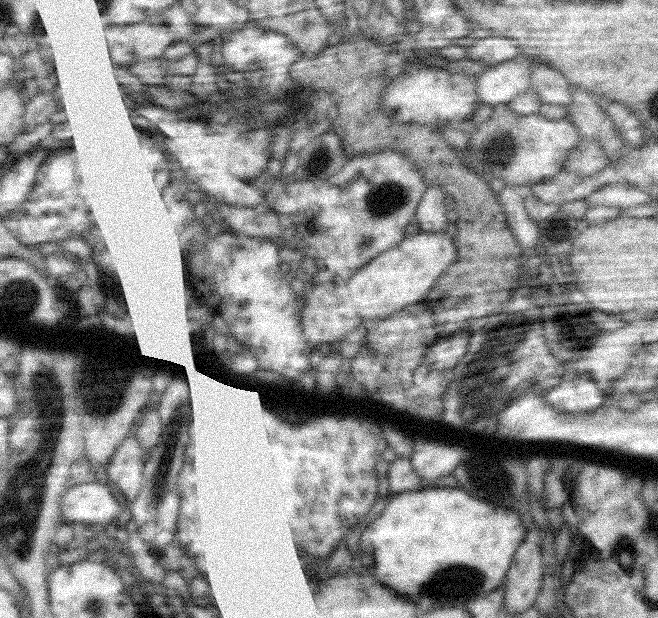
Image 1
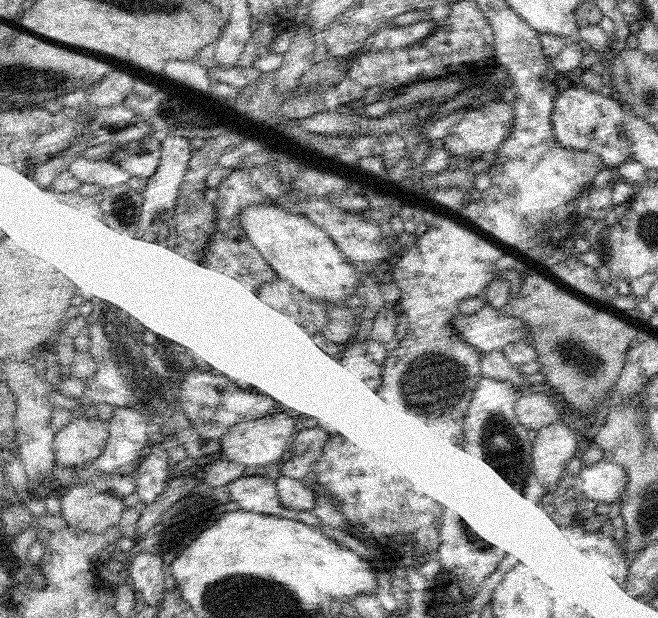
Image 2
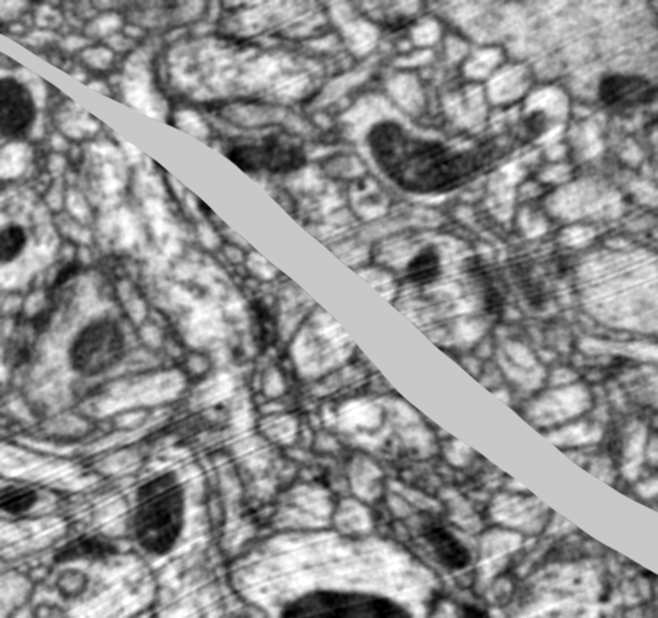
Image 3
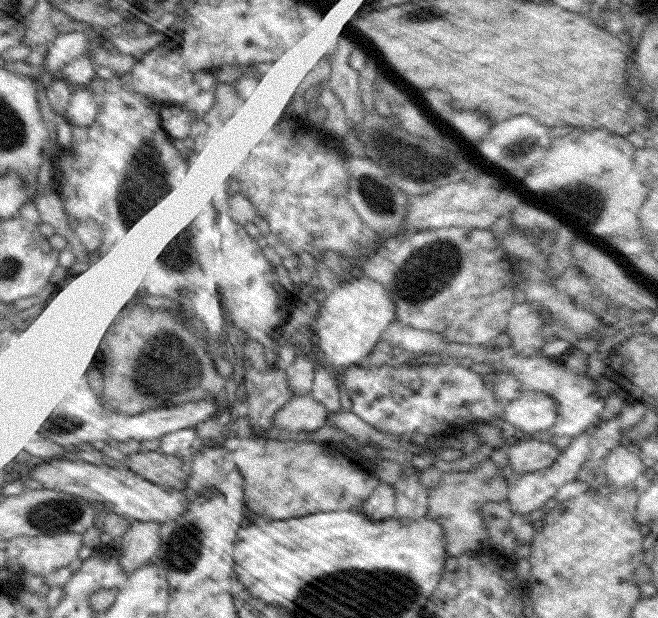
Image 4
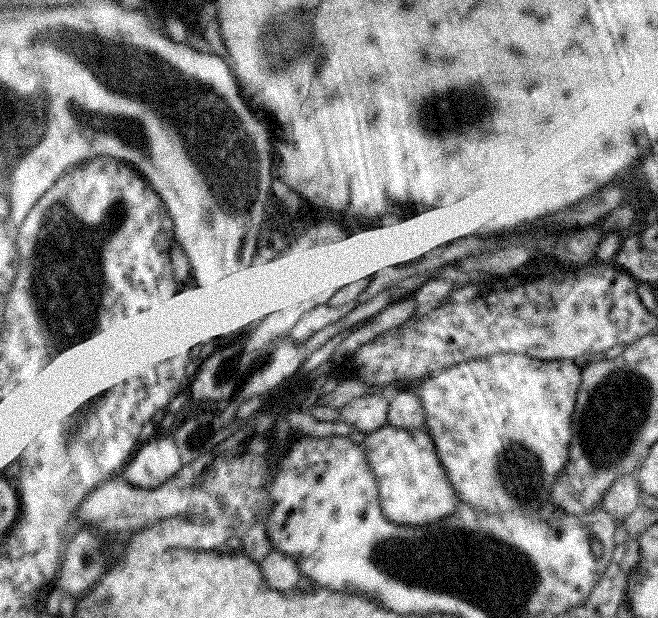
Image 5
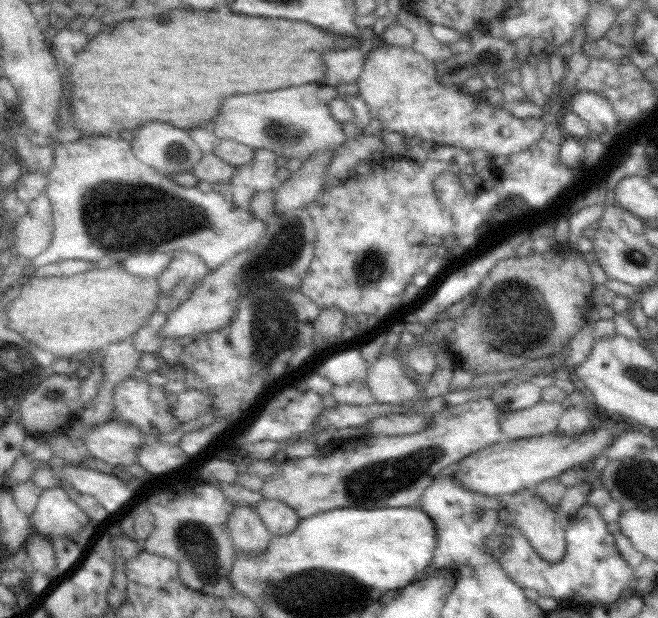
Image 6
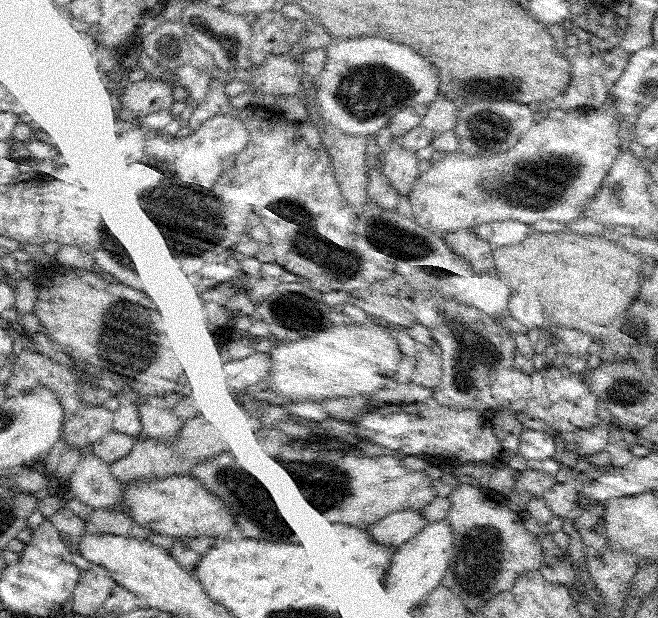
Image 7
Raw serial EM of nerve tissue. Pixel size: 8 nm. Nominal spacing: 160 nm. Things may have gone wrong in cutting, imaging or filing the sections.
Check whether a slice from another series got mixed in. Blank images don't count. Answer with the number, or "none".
5

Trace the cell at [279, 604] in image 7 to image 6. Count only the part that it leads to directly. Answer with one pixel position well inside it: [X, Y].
[340, 560]

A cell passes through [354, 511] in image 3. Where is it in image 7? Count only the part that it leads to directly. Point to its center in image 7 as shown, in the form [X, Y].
[398, 528]

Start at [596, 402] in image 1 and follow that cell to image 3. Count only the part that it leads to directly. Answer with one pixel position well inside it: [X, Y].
[559, 405]

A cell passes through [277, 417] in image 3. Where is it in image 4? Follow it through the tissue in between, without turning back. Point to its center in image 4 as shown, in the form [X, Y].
[303, 413]

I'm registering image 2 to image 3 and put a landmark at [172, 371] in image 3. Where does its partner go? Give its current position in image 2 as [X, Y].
[492, 323]

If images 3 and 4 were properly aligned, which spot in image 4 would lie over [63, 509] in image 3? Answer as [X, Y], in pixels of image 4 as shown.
[100, 519]

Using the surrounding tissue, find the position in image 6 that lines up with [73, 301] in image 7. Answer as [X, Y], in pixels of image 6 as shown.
[558, 275]

